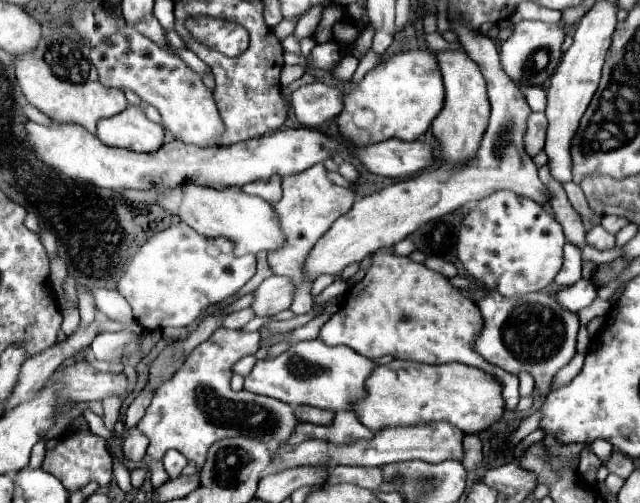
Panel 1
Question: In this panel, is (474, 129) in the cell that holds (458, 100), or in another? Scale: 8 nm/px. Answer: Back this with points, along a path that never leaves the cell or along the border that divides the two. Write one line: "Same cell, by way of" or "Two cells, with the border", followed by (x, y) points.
Same cell, by way of (460, 115)

